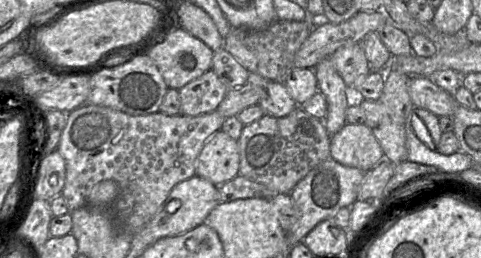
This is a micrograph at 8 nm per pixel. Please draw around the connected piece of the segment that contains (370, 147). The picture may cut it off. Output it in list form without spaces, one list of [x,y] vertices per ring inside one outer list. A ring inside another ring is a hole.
[[[346,123],[330,138],[331,157],[338,163],[369,171],[384,159],[383,150],[366,124]]]

